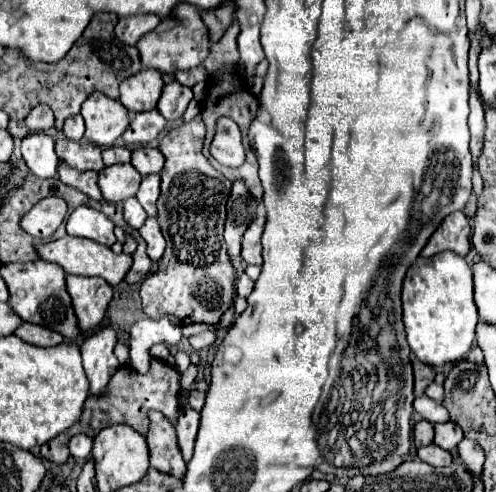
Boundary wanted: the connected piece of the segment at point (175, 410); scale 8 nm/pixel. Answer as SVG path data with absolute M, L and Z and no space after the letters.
M151 360L151 366L145 374L137 374L131 366L121 366L111 384L109 384L109 396L101 396L101 400L93 400L87 398L83 414L79 418L79 422L75 422L71 428L67 428L65 432L61 432L59 436L55 436L53 440L49 440L47 444L41 446L41 456L53 464L63 464L69 458L69 450L67 444L73 436L77 434L87 434L89 438L95 438L103 428L113 426L113 424L129 424L131 428L135 428L139 434L147 436L149 430L149 412L151 410L159 410L165 414L165 418L169 418L171 424L177 424L177 418L181 414L181 404L179 404L179 394L181 394L181 374L165 362L165 360Z

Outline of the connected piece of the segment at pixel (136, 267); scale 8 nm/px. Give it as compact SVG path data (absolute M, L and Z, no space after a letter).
M123 224L123 228L125 230L129 230L131 234L135 234L137 238L139 238L139 248L137 248L137 252L133 254L133 266L131 266L131 270L127 272L127 276L125 276L125 282L129 282L129 284L135 284L135 282L141 282L149 272L151 272L151 258L147 256L147 252L145 252L145 242L141 240L141 236L139 236L139 232L137 230L131 230L127 224Z

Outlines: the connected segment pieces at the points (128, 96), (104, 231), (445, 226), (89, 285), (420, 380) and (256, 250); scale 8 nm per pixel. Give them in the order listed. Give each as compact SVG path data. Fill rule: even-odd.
M143 68L137 76L121 82L121 104L129 112L155 110L163 90L163 76L155 68Z
M77 206L67 220L69 234L89 238L89 240L95 240L105 246L113 246L117 242L113 228L115 228L115 224L103 212L93 210L89 206Z
M453 212L441 222L437 232L429 238L429 244L423 248L421 256L431 258L431 256L445 252L445 250L451 250L459 256L465 256L471 248L469 232L471 232L471 228L469 228L467 218L461 212Z
M67 276L67 288L73 298L81 330L91 332L105 316L105 310L113 298L113 286L103 278Z
M411 356L411 360L413 360L413 370L415 370L415 396L421 396L425 394L425 388L435 380L435 372L431 366L423 364L415 356Z
M259 214L249 228L243 234L243 248L241 248L241 258L245 264L255 264L261 266L261 234L263 234L263 226L265 226L265 214Z

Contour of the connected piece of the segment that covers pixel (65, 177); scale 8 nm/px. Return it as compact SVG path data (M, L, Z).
M61 162L59 170L57 170L57 178L61 182L65 182L67 186L81 190L83 194L87 194L93 200L103 200L101 190L97 186L97 172L81 172L81 170L75 170L75 168L67 166L65 162Z

